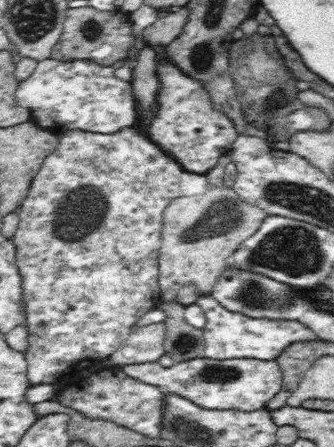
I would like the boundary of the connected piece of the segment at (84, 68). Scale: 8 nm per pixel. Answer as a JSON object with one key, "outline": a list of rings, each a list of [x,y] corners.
{"outline":[[[46,59],[40,61],[36,71],[30,75],[30,79],[26,79],[24,83],[18,85],[16,91],[16,101],[26,107],[32,115],[32,123],[42,129],[48,131],[50,135],[64,135],[66,131],[86,131],[86,133],[94,133],[94,135],[114,135],[116,131],[122,131],[124,127],[134,127],[138,123],[136,117],[136,97],[134,97],[134,89],[132,89],[132,81],[124,81],[118,79],[114,67],[102,67],[98,63],[92,61],[84,61],[84,59],[76,59],[76,61],[54,61],[54,59]]]}

